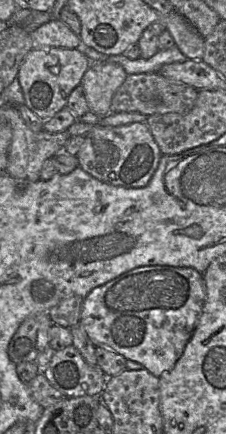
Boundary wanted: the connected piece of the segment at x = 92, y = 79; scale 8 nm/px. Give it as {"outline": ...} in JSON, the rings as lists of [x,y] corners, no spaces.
{"outline":[[[91,61],[81,81],[89,110],[99,118],[110,113],[112,98],[127,75],[118,63]]]}

